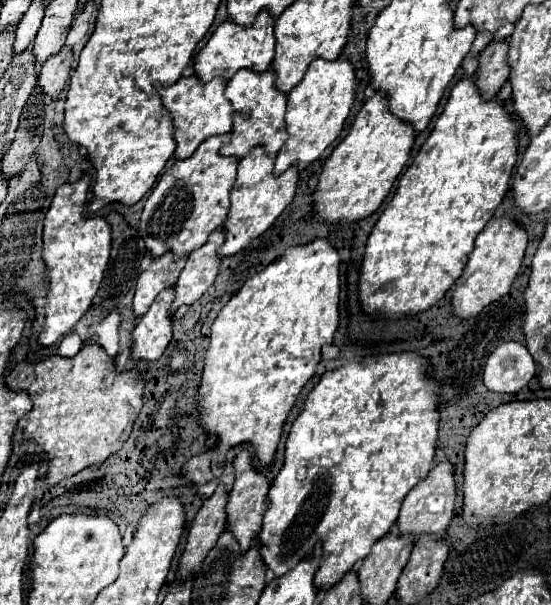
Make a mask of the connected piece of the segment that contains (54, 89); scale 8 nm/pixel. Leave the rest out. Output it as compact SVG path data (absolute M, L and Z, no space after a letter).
M64 47L62 53L56 53L46 61L46 65L42 65L42 71L38 75L38 85L50 99L60 97L60 91L72 69L72 61L74 61L72 51Z

